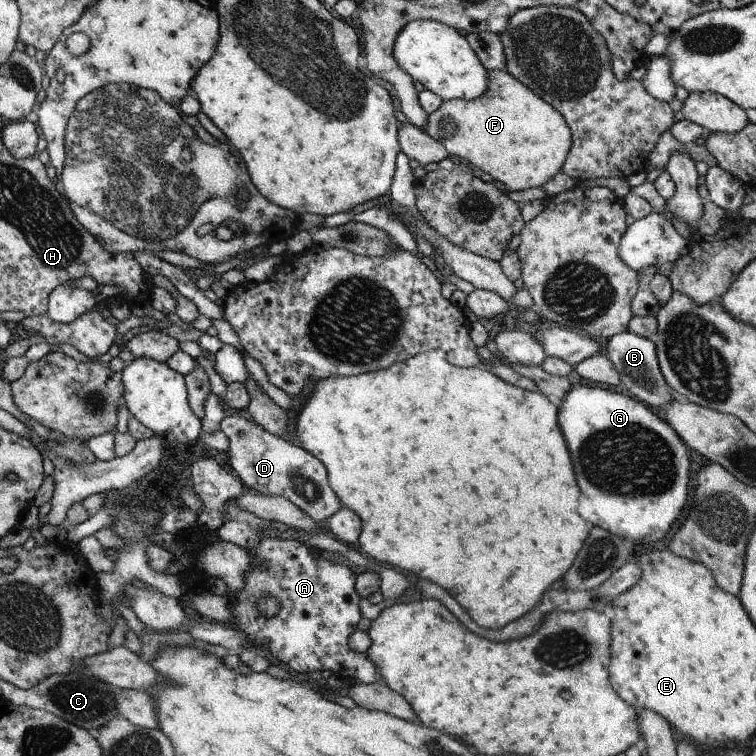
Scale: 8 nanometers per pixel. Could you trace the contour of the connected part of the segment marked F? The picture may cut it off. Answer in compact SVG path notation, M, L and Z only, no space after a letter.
M490 69L488 82L489 87L475 99L443 101L440 108L429 114L423 131L445 146L453 163L472 170L478 168L484 177L499 180L510 191L542 187L552 176L561 172L562 164L572 146L572 133L566 119L551 104L504 69Z

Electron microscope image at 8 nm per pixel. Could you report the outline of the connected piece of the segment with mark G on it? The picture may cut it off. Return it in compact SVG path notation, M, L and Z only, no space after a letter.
M572 386L561 400L558 426L574 458L574 472L580 486L580 516L629 544L664 538L670 526L678 520L688 498L690 455L686 450L688 446L661 413L620 392L598 386Z

